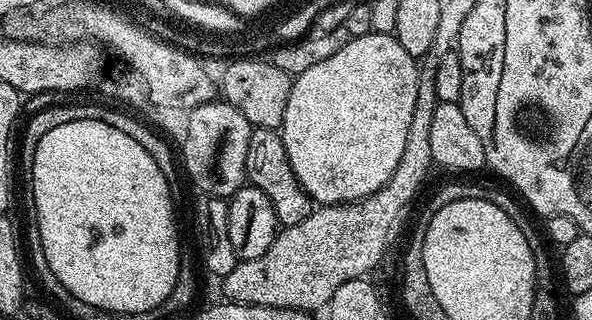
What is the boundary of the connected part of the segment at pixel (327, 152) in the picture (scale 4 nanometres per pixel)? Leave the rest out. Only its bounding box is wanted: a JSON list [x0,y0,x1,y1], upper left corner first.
[278,34,421,206]

